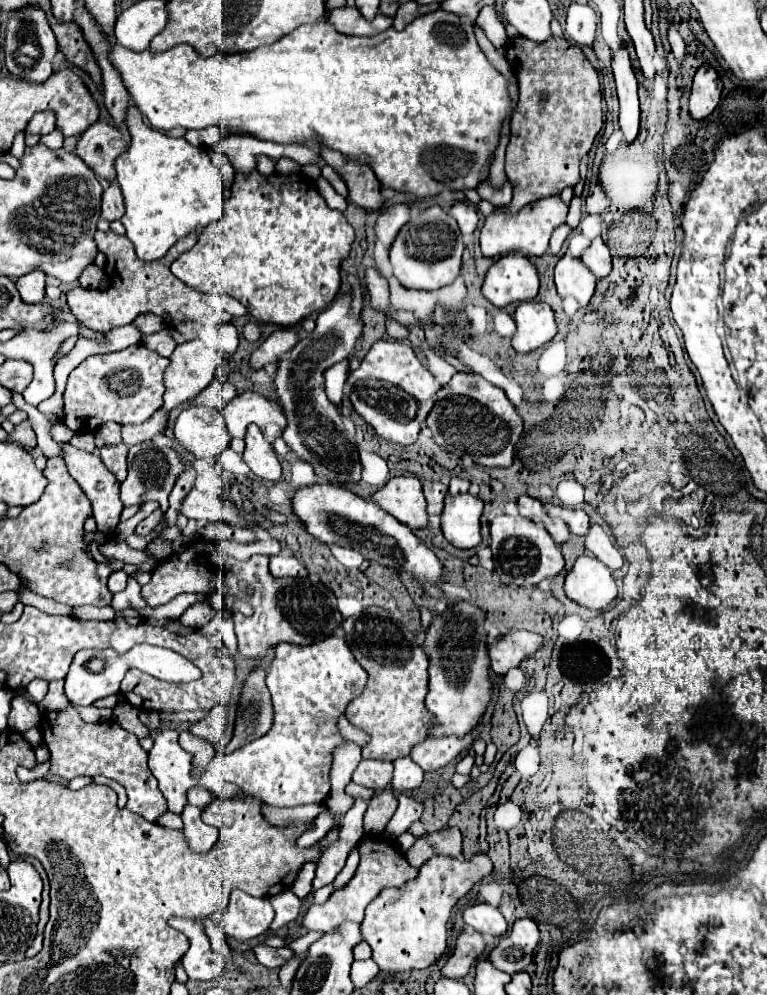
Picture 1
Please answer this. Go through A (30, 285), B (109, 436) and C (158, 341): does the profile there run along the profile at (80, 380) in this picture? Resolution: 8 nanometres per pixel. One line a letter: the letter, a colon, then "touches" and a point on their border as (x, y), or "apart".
A: apart
B: touches (110, 421)
C: touches (154, 350)

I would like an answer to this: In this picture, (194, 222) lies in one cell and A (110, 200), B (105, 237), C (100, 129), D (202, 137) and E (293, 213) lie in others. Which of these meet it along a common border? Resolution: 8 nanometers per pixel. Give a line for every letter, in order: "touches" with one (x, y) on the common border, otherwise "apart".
A: touches (123, 198)
B: touches (166, 251)
C: touches (121, 154)
D: touches (195, 144)
E: touches (215, 220)

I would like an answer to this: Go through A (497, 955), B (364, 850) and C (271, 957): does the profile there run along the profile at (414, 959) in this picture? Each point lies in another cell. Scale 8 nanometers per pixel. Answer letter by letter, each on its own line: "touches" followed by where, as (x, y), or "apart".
A: apart
B: touches (383, 890)
C: apart

